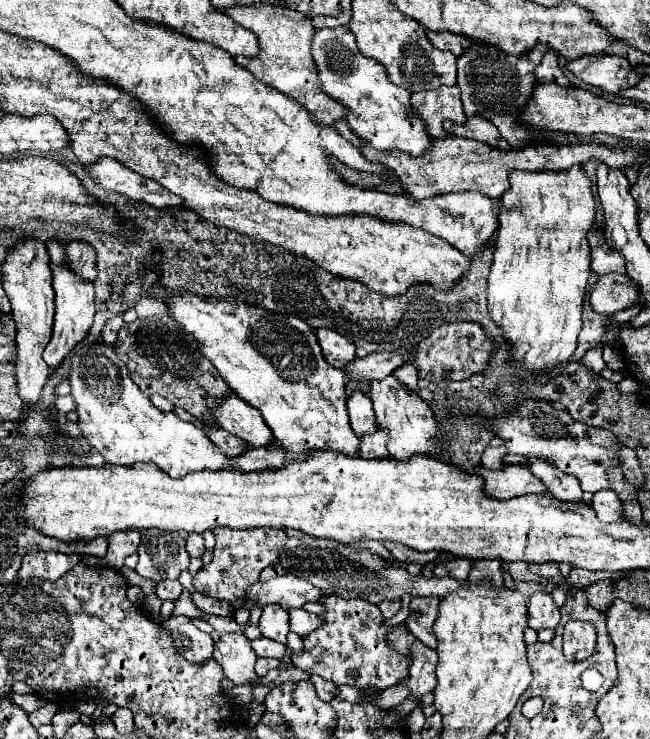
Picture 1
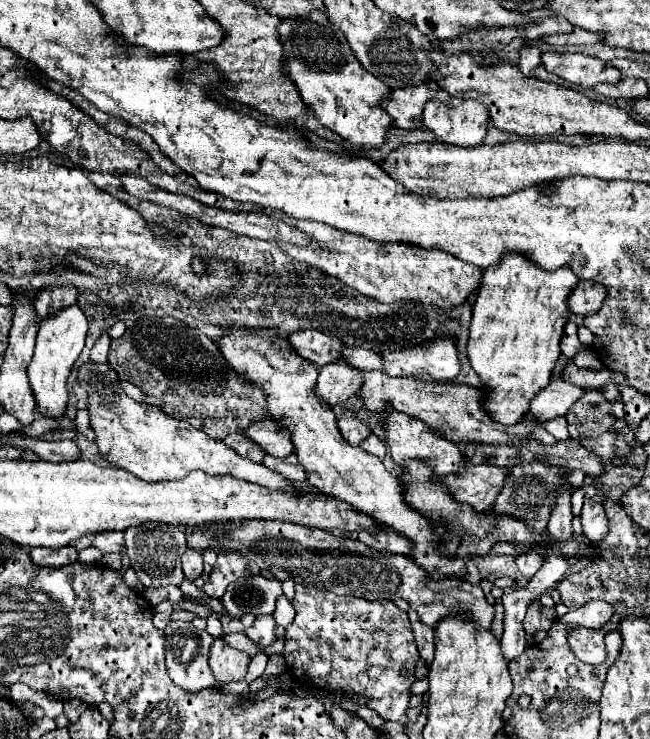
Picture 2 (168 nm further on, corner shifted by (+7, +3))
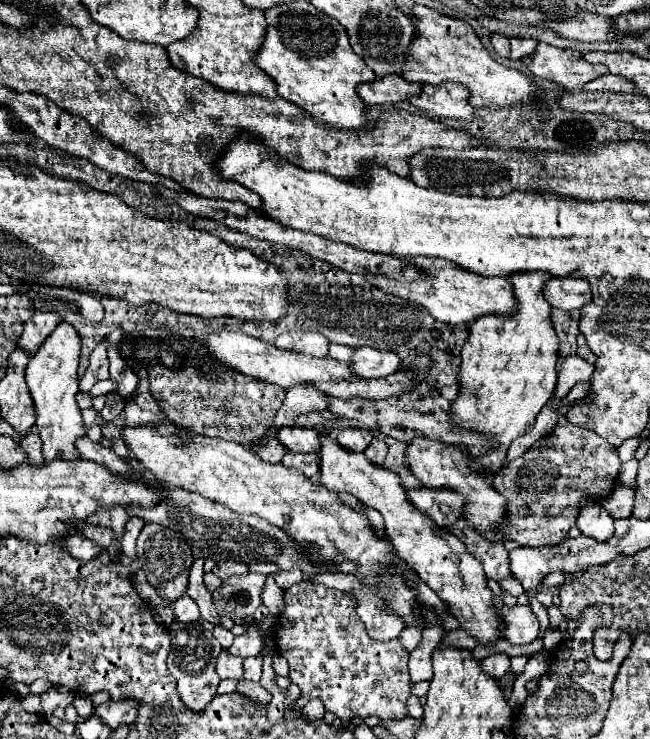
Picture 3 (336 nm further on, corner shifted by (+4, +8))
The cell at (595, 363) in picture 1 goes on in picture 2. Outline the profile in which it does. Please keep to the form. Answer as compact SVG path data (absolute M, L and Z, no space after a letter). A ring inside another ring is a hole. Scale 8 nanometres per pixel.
M572 321L566 323L566 329L564 329L564 337L562 337L562 345L560 345L560 347L562 347L562 353L564 353L568 359L572 359L572 357L576 357L578 353L590 349L588 345L580 343L580 339L578 339L578 325L572 323Z

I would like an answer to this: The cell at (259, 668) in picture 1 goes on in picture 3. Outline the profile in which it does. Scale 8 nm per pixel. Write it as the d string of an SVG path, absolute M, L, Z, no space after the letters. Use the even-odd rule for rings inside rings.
M261 656L245 658L243 660L243 668L245 668L243 678L245 680L251 680L251 682L259 682L259 678L261 678L261 664L263 664L263 658Z

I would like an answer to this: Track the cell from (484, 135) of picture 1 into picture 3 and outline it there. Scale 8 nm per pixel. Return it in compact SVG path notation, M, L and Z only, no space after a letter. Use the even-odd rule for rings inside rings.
M443 82L443 84L423 84L421 94L409 98L413 106L417 106L421 112L431 116L443 116L443 118L461 118L471 120L473 118L473 106L467 102L469 92L457 82Z

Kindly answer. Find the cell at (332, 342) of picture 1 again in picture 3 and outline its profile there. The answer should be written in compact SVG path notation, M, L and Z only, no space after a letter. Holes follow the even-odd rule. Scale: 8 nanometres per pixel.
M285 332L273 344L307 356L327 356L329 352L329 342L319 332Z

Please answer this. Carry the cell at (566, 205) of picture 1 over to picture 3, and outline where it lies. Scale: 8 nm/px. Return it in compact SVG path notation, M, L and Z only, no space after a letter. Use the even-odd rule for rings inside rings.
M519 272L509 278L515 290L515 298L519 304L519 312L515 316L481 316L469 326L469 338L461 350L461 366L459 366L459 394L451 404L451 420L455 426L467 432L475 432L489 438L491 448L485 456L469 456L469 468L483 476L497 474L505 464L507 448L517 438L527 434L535 416L541 408L551 400L555 384L557 384L557 334L551 326L551 306L541 296L541 288L545 280L551 276L545 272Z

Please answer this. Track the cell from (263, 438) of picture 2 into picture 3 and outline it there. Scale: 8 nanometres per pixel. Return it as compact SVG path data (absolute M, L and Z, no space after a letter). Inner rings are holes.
M285 428L285 432L277 432L277 440L291 452L319 452L321 448L319 430L315 428Z

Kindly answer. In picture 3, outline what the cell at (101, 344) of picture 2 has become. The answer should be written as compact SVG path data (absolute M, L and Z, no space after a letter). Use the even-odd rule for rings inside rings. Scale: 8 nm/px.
M99 344L91 352L89 366L87 366L83 378L79 380L79 392L89 392L91 386L101 378L109 378L109 360L107 360L107 346L105 344Z

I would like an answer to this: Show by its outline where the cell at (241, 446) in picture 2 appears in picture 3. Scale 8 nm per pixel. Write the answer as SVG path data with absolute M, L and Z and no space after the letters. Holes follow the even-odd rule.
M273 438L273 440L269 440L269 444L265 444L265 448L257 448L257 456L261 458L261 460L265 460L265 462L281 462L281 458L283 458L283 454L285 454L287 450L285 450L285 446L277 440L277 438Z

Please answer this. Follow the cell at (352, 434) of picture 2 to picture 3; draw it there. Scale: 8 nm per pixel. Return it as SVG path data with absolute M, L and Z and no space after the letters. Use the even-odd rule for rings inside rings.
M345 428L337 434L337 444L349 452L363 452L373 440L373 432L369 430L353 430Z

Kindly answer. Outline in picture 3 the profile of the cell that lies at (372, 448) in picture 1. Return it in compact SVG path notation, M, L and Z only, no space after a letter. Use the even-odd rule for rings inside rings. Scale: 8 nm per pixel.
M375 438L375 440L369 444L369 448L365 450L365 456L367 456L367 460L369 460L371 464L381 466L383 460L385 460L385 456L387 456L387 444L385 444L385 440L383 440L383 438Z

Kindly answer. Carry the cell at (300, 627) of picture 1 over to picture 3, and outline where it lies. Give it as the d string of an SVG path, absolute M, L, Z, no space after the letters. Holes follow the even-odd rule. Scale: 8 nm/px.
M269 574L267 580L265 580L265 588L261 592L261 600L271 610L271 614L279 614L281 608L283 608L283 590L275 584L273 574Z

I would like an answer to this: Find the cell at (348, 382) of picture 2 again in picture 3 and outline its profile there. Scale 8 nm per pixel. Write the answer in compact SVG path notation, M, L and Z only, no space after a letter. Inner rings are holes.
M297 384L297 388L287 390L281 408L269 424L269 436L275 436L275 432L281 428L295 426L295 418L299 414L309 414L315 410L325 410L325 394L311 384Z

